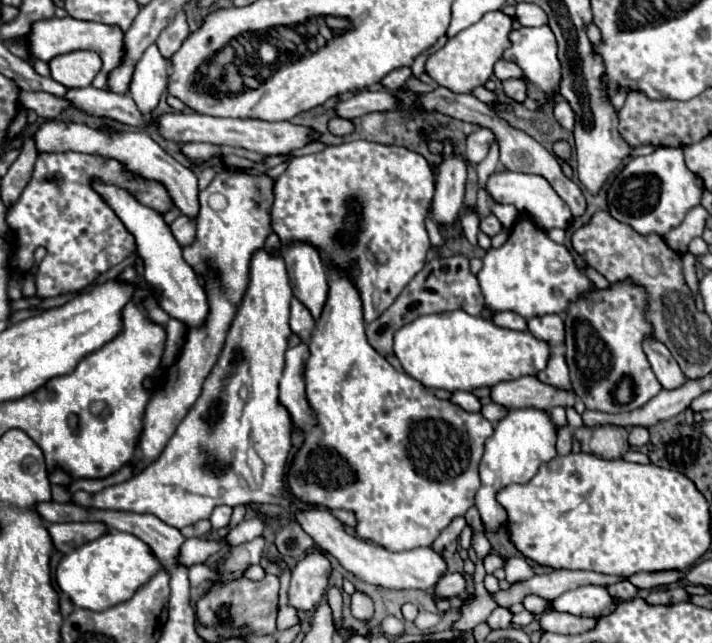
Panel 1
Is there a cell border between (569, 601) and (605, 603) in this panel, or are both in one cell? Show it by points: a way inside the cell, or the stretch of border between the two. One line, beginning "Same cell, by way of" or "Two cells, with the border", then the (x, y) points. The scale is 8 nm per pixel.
Same cell, by way of (588, 603)

